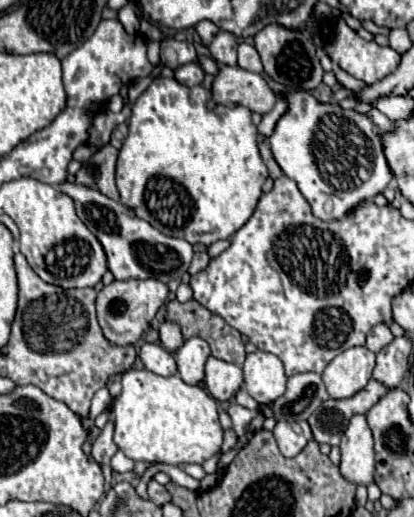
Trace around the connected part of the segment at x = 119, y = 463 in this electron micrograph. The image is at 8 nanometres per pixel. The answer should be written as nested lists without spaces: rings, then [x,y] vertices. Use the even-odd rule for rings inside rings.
[[[118,450],[112,458],[112,468],[116,472],[130,472],[134,468],[134,460],[130,460],[122,450]]]

